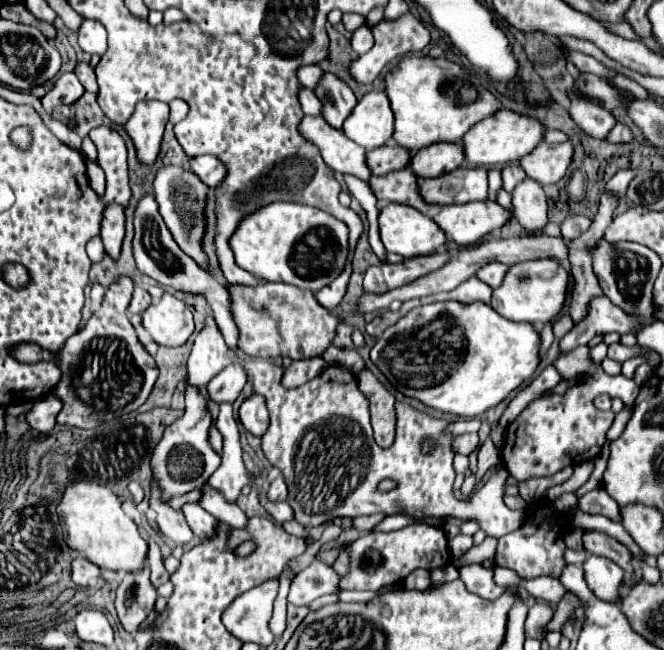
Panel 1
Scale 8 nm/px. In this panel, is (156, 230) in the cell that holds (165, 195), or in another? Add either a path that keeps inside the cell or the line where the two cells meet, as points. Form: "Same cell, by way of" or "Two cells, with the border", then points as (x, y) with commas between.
Two cells, with the border (152, 193), (156, 203), (159, 205), (160, 215), (164, 218), (170, 233), (174, 236), (174, 241), (178, 243), (184, 253), (187, 253), (199, 265)

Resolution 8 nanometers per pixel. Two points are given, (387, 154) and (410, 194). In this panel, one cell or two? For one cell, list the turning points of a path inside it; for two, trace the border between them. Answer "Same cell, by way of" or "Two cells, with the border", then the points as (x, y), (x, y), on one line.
Two cells, with the border (371, 176), (387, 175), (388, 173), (393, 173), (399, 171), (400, 169), (405, 169), (406, 167), (409, 167)

